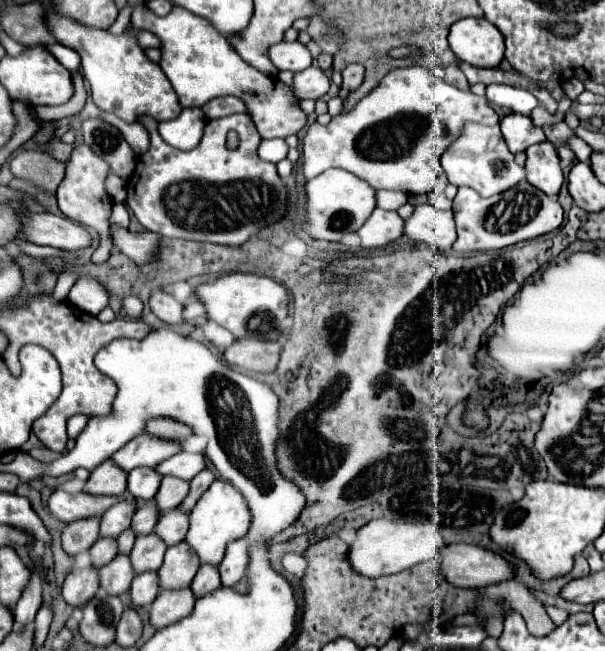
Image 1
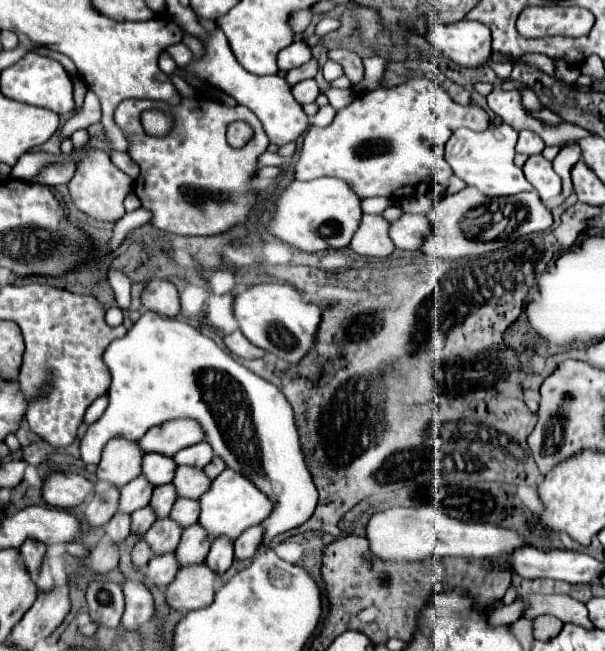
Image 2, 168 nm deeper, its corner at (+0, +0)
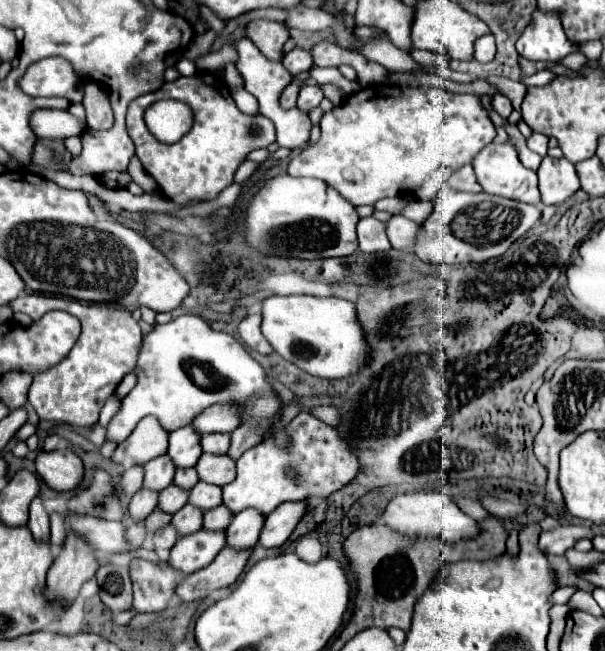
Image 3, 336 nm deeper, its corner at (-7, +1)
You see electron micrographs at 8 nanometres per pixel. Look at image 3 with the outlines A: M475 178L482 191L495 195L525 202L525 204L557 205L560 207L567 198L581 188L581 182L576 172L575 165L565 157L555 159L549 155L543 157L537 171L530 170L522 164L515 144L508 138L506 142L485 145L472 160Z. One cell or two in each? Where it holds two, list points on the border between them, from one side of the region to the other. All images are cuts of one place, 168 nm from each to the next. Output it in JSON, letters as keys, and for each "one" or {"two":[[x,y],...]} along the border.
{"A":{"two":[[537,171],[537,188],[542,205]]}}

